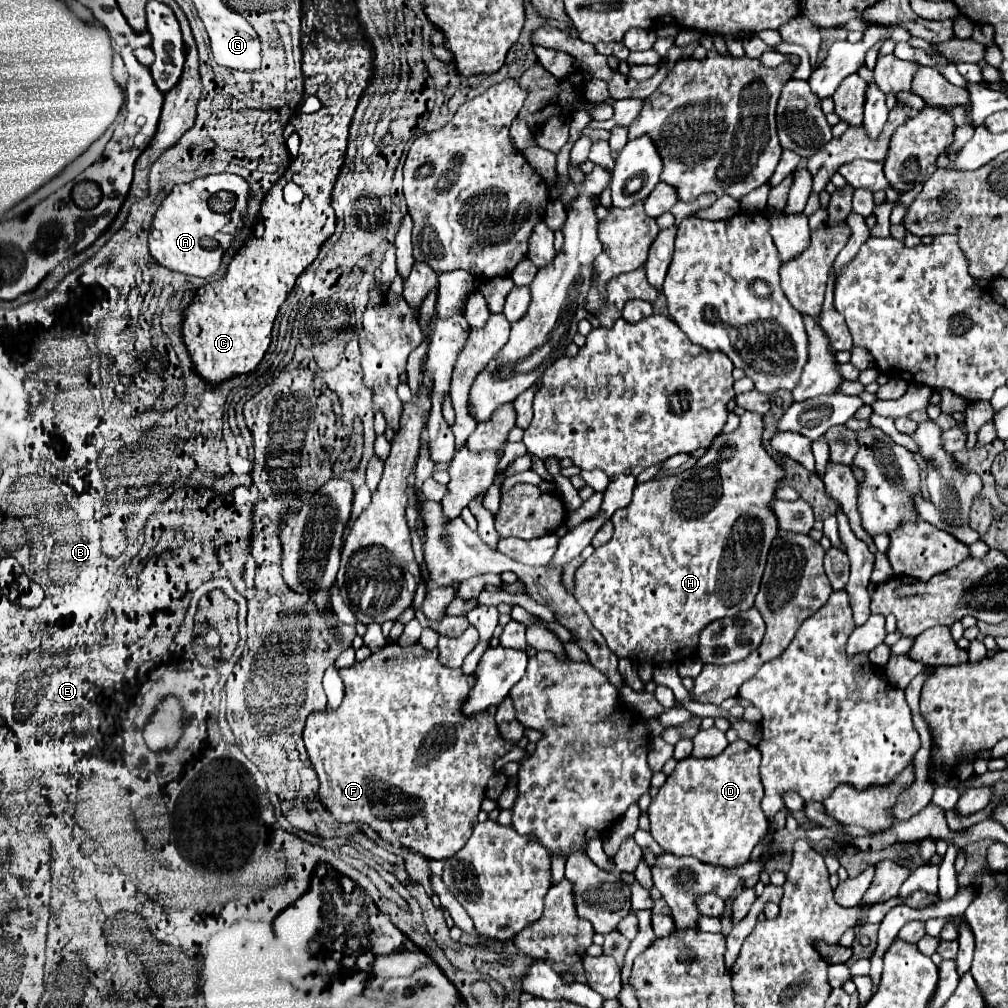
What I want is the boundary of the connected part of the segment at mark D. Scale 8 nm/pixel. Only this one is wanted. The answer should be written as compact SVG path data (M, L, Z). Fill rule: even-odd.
M738 739L730 743L722 755L710 759L686 757L678 761L672 775L668 775L666 783L660 787L658 795L652 799L648 807L650 815L650 833L656 843L674 855L692 855L704 863L720 865L720 867L738 867L750 859L752 849L766 837L770 831L770 821L762 813L760 801L764 797L764 789L760 783L760 753L754 745Z

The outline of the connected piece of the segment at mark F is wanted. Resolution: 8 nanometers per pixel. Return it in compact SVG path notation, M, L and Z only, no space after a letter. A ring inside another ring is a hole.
M390 643L378 653L372 653L364 661L356 661L348 669L340 669L340 677L344 681L344 701L338 709L324 709L324 711L314 711L308 715L306 725L302 729L302 739L308 751L308 757L312 761L312 767L318 773L320 779L320 799L326 805L326 809L332 813L332 817L340 823L350 823L350 821L360 821L370 825L384 841L388 843L400 843L410 847L412 851L430 857L430 859L448 859L456 851L460 851L466 841L472 835L472 829L478 821L480 813L480 803L484 801L484 789L490 777L496 773L494 763L504 757L510 749L516 747L516 741L506 741L496 727L494 715L490 713L476 713L474 717L466 717L462 713L462 701L466 701L470 689L474 687L474 675L466 675L462 669L450 669L438 661L438 649L426 651L420 643L400 647L398 643Z

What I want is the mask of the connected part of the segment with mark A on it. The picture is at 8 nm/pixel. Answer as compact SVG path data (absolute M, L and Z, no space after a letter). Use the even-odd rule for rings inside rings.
M206 175L192 183L176 185L172 189L172 193L162 201L160 209L154 215L150 239L148 239L150 255L160 265L164 265L172 271L178 271L178 273L194 275L194 277L210 277L210 275L218 273L222 255L228 251L232 239L220 241L216 237L216 233L220 235L232 217L230 217L230 213L216 215L214 211L210 211L208 199L200 197L200 193L216 193L220 189L228 189L236 195L236 209L240 209L240 211L248 209L248 201L252 199L252 193L250 193L248 181L242 179L240 175Z

